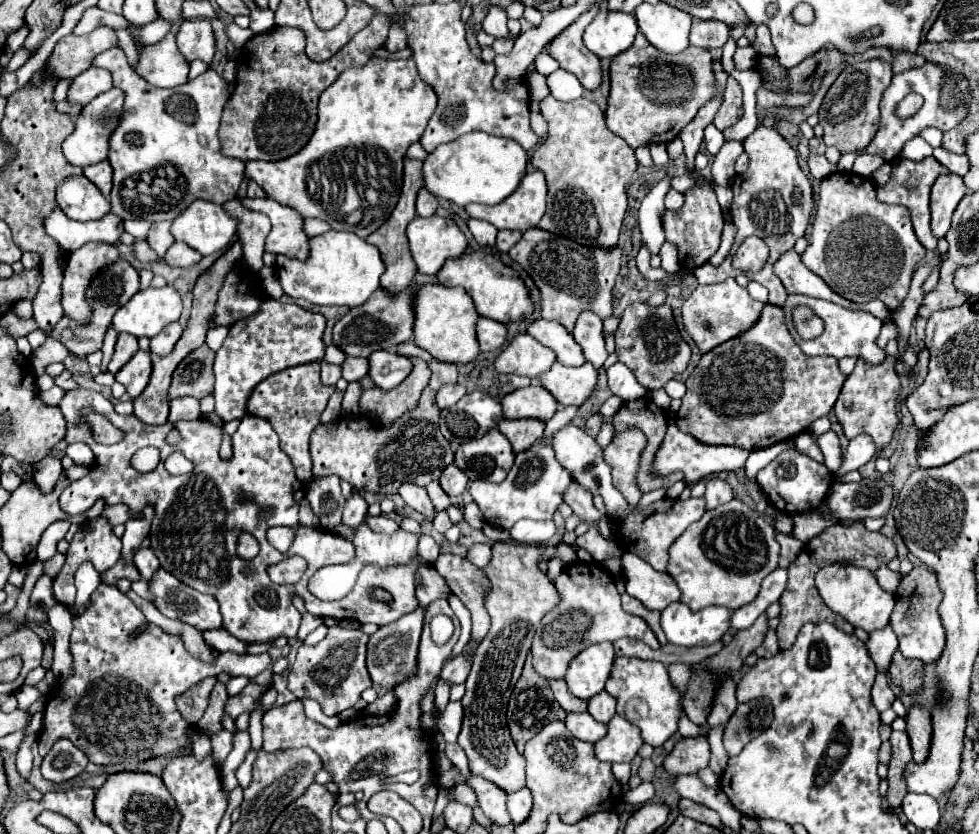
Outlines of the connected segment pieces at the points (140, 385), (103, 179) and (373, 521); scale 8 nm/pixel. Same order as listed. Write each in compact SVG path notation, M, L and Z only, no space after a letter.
M139 350L119 372L117 372L117 382L121 382L127 388L127 394L131 398L137 398L143 390L145 384L149 382L151 376L151 352L149 350Z
M107 160L91 164L91 166L85 166L83 174L101 190L103 196L109 198L109 192L111 192L111 166L109 166Z
M365 516L365 524L375 530L375 532L385 532L385 534L393 534L395 530L399 530L399 524L387 516Z

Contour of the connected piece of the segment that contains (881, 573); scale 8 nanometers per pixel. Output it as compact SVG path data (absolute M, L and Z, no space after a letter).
M881 566L881 568L877 568L875 578L881 584L881 588L885 588L887 592L895 592L895 588L899 586L899 578L901 576L897 572L891 572L887 566Z

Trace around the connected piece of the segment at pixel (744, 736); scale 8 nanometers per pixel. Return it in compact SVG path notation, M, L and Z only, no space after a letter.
M759 698L751 700L747 704L739 704L735 714L729 718L729 724L725 726L723 734L723 746L729 756L737 756L747 742L757 738L773 720L773 708L769 700Z

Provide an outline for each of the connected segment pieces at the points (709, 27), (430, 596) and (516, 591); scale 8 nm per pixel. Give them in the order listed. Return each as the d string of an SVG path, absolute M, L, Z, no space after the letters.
M693 20L689 42L703 48L721 48L727 40L727 26L715 20Z
M429 564L417 568L417 580L415 582L417 582L417 600L419 600L419 606L423 606L423 608L437 598L449 596L449 588L447 588L445 580Z
M495 542L493 558L483 568L489 580L485 608L491 616L491 628L475 652L471 672L465 682L467 692L461 700L465 718L457 742L469 758L471 772L483 776L485 780L491 780L507 794L517 792L525 786L525 758L517 752L505 720L507 700L515 682L521 676L525 656L531 648L531 640L537 626L541 624L541 618L559 604L555 584L547 578L545 572L539 570L541 560L552 558L560 558L566 566L578 560L576 551L567 544L535 546L517 542Z

